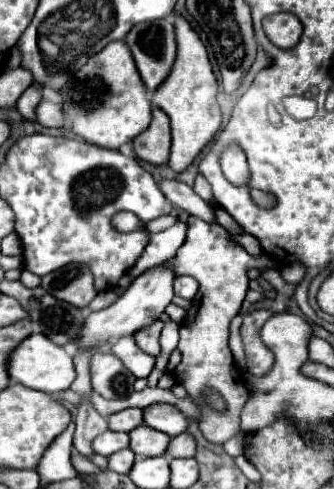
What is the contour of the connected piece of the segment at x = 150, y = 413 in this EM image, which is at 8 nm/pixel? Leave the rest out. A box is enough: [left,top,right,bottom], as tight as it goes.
[145,403,189,437]

